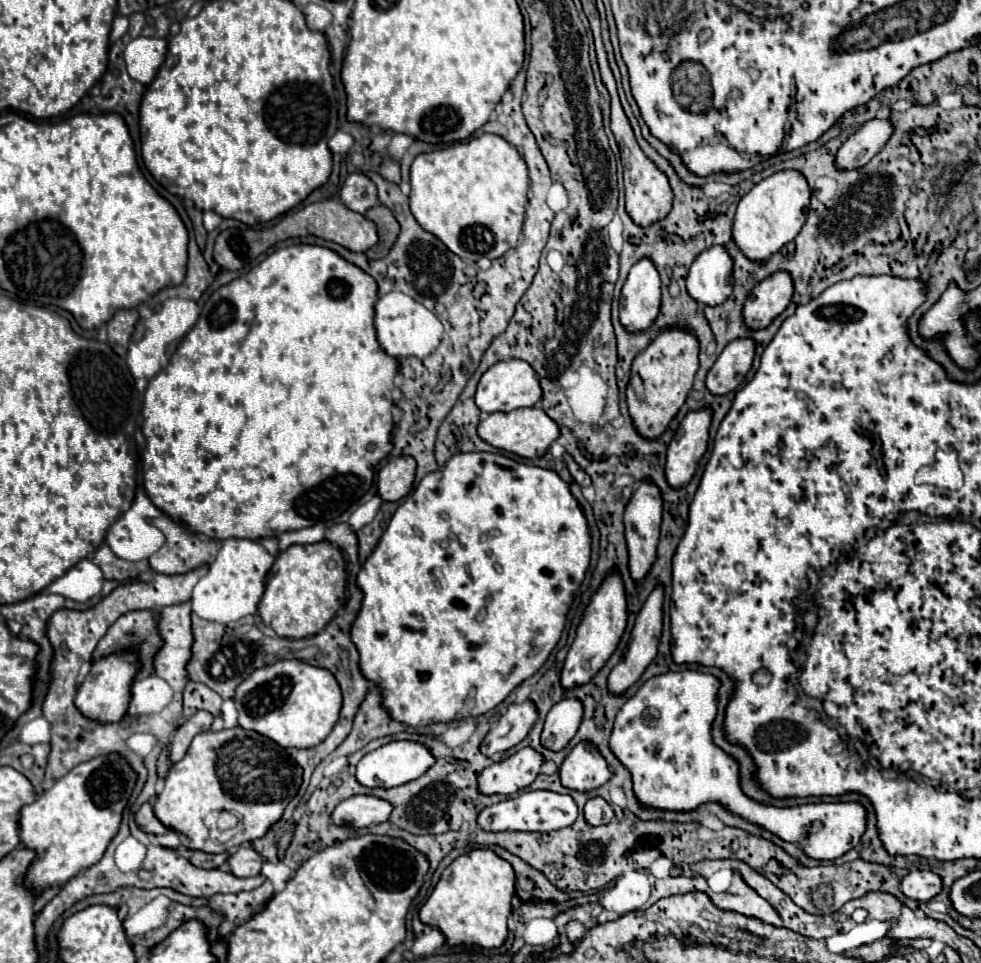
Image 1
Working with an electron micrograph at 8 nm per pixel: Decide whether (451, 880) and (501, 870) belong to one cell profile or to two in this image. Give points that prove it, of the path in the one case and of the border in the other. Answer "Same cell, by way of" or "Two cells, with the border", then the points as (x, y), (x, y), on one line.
Same cell, by way of (484, 872)

